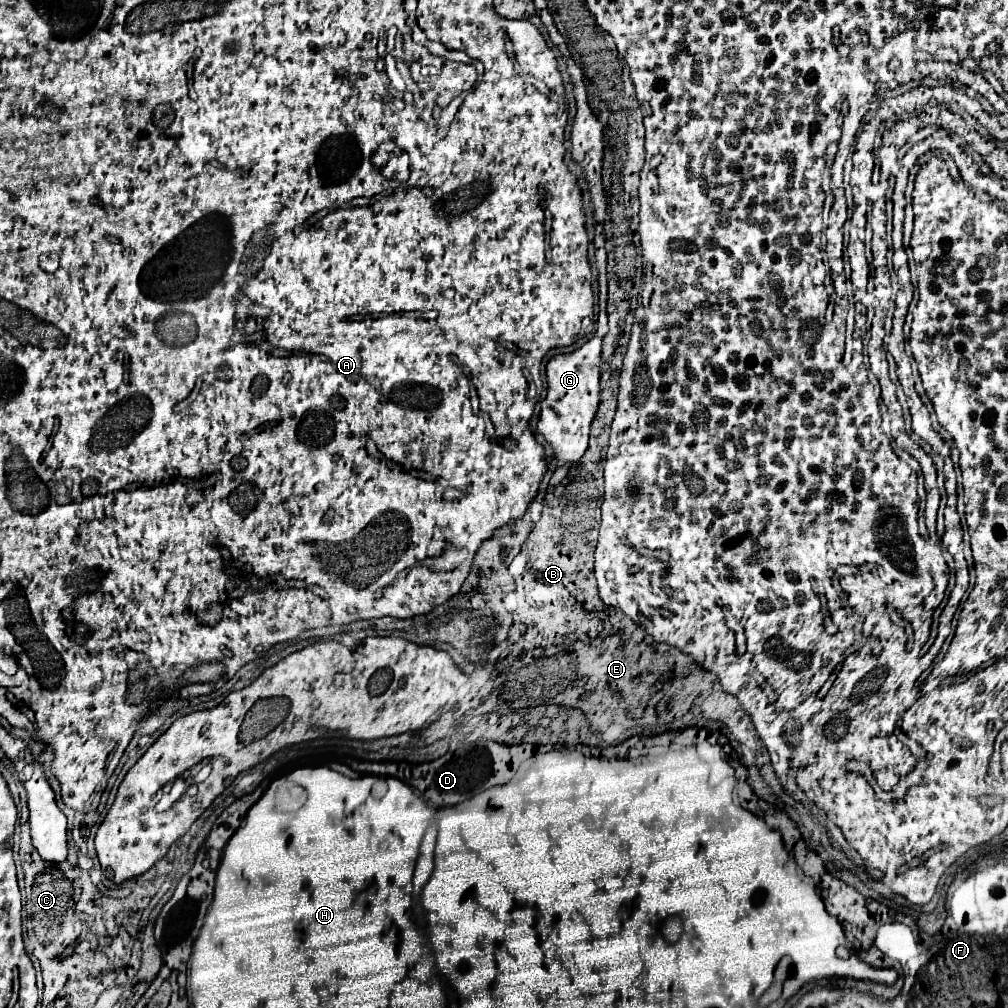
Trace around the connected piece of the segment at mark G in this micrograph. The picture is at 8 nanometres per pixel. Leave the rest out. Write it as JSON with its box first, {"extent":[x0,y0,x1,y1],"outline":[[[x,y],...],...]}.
{"extent":[536,310,608,462],"outline":[[[604,310],[598,314],[598,328],[596,336],[580,346],[578,350],[570,354],[560,354],[550,358],[546,364],[546,380],[548,380],[548,396],[542,400],[542,412],[540,420],[536,424],[538,434],[544,436],[544,440],[550,444],[554,458],[562,462],[578,462],[580,456],[588,448],[588,434],[590,434],[590,422],[598,408],[598,392],[600,392],[600,348],[602,338],[608,332],[608,320]]]}

